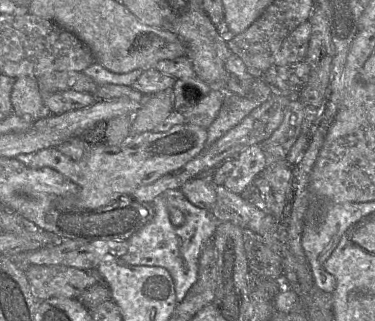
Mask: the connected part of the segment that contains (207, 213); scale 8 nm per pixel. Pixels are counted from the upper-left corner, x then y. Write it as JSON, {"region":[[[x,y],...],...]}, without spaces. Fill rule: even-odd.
{"region":[[[180,189],[167,190],[152,202],[153,219],[135,232],[128,240],[128,251],[121,258],[131,265],[160,266],[171,274],[176,291],[176,301],[183,301],[189,289],[197,281],[199,257],[206,242],[212,240],[219,222],[211,210],[192,204]],[[169,207],[176,207],[185,216],[185,223],[180,227],[172,225]]]}

